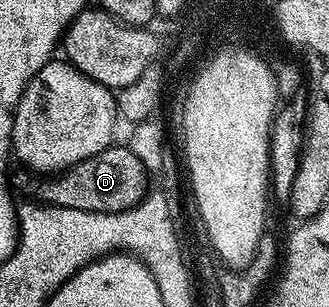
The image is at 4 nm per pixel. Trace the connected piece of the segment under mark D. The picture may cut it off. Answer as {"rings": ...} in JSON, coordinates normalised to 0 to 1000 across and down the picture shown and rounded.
{"rings":[[[347,466],[331,476],[331,482],[316,485],[313,492],[301,492],[301,505],[289,505],[286,511],[267,511],[261,524],[243,524],[240,531],[228,531],[213,544],[213,550],[191,550],[182,564],[170,567],[170,573],[149,570],[134,583],[116,586],[125,590],[112,603],[112,629],[109,638],[122,645],[128,658],[140,668],[176,668],[179,674],[191,674],[195,681],[237,681],[240,687],[289,687],[292,694],[359,694],[362,687],[386,687],[398,674],[410,674],[416,664],[438,648],[441,632],[456,625],[459,603],[453,603],[453,583],[459,583],[459,564],[441,550],[435,531],[422,524],[416,505],[404,502],[389,479],[389,469],[380,466]]]}

